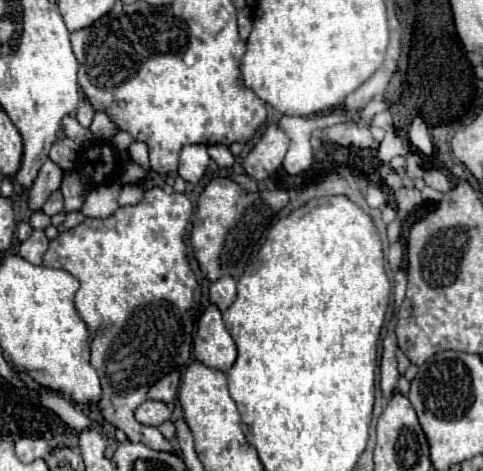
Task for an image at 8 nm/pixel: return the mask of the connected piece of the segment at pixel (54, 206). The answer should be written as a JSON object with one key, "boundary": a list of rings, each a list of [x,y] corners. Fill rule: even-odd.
{"boundary":[[[53,192],[53,194],[47,198],[47,202],[43,204],[41,210],[43,210],[47,216],[59,214],[59,212],[63,210],[63,196],[61,196],[61,192]]]}

